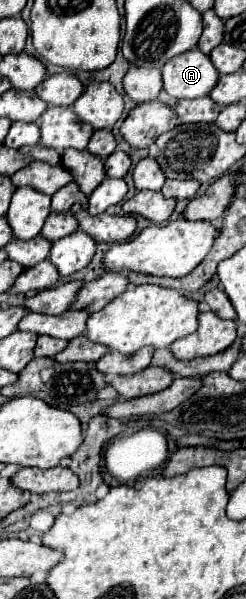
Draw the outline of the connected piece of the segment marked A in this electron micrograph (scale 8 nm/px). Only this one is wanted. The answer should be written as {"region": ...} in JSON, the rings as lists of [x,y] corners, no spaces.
{"region":[[[190,49],[162,67],[164,91],[176,99],[196,99],[208,95],[218,83],[218,71],[208,55],[200,49]]]}

